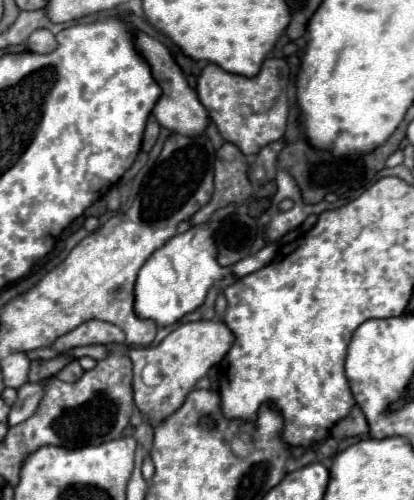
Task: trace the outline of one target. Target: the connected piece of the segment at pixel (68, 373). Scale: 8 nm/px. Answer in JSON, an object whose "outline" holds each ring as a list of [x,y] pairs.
{"outline":[[[72,360],[72,362],[68,362],[56,376],[58,376],[60,380],[64,380],[64,382],[72,382],[72,380],[78,380],[82,374],[84,374],[84,370],[80,368],[78,360]]]}

